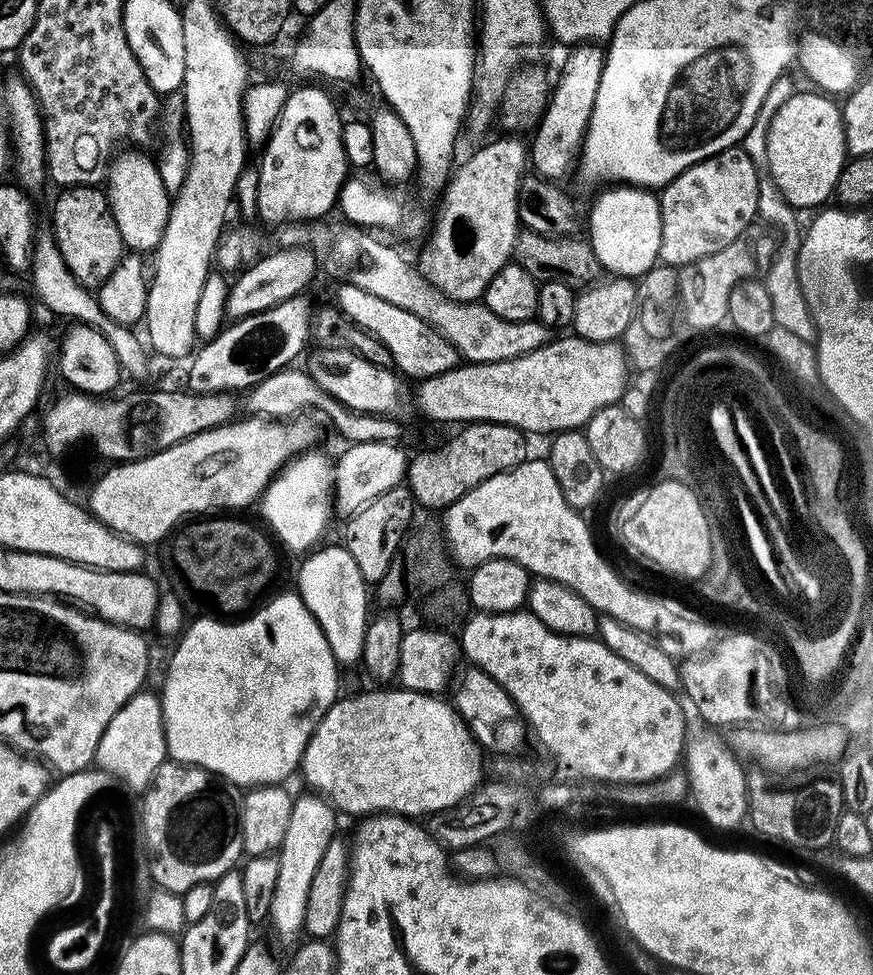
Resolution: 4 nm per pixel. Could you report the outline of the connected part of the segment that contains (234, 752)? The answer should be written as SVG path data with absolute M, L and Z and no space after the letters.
M295 591L284 592L281 596L270 600L263 606L257 607L247 618L237 619L240 620L237 624L223 624L220 620L196 620L192 624L191 621L179 637L180 645L172 652L172 661L168 664L168 677L164 680L162 703L168 756L182 764L197 764L199 768L210 770L221 780L227 780L232 786L237 786L236 784L244 784L243 786L280 784L292 771L295 773L304 758L308 739L314 734L318 722L322 722L326 710L330 710L330 706L335 704L338 699L338 693L336 693L340 688L340 676L336 673L338 665L328 645L326 634L320 628L319 619L308 609L308 605Z

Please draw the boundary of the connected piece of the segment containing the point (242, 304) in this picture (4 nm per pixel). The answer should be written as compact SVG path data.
M282 246L278 252L267 252L252 261L232 280L225 303L226 315L235 320L270 310L290 298L307 293L318 272L318 256L304 246Z

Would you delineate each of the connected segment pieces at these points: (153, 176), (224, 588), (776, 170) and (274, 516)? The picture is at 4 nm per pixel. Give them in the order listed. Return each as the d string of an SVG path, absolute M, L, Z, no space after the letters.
M124 150L124 152L111 161L106 177L106 195L109 204L112 206L114 222L118 222L118 230L124 239L125 249L136 254L151 253L162 242L162 234L166 230L168 221L168 209L170 207L170 193L160 177L160 169L157 161L148 156L143 156L140 150Z
M216 514L185 523L171 537L172 560L185 582L210 603L217 604L224 612L244 614L265 599L264 591L276 576L277 545L263 527L255 528L250 521L235 520L232 516L235 515Z
M811 91L796 92L779 101L766 134L767 175L797 210L816 210L833 199L848 156L841 105L831 95Z
M309 450L295 457L268 485L258 504L264 515L263 523L270 529L271 535L281 545L284 543L290 551L299 554L311 553L321 543L319 540L328 528L328 519L334 516L334 464L316 451Z

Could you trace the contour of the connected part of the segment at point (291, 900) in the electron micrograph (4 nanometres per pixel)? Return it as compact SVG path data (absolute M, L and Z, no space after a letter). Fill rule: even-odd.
M297 795L293 799L290 826L286 826L286 838L282 838L278 849L278 886L274 886L274 898L268 916L280 940L292 940L300 931L305 931L311 883L326 848L338 832L336 809L323 796L307 795Z

